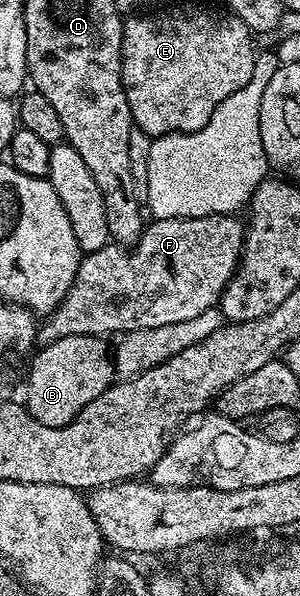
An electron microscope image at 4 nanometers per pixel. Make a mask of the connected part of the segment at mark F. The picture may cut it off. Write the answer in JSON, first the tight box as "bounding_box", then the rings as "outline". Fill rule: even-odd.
{"bounding_box":[38,213,245,345],"outline":[[[218,213],[212,217],[152,220],[130,248],[109,243],[101,247],[101,251],[86,254],[77,267],[73,287],[65,295],[63,302],[53,312],[46,314],[44,321],[47,322],[38,326],[38,344],[52,345],[57,339],[65,339],[69,335],[122,335],[153,327],[165,327],[169,323],[185,323],[185,319],[193,319],[204,311],[216,308],[225,287],[239,268],[239,256],[243,253],[245,225],[239,219],[235,215]]]}

